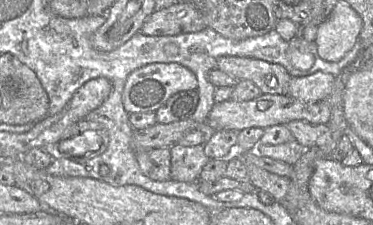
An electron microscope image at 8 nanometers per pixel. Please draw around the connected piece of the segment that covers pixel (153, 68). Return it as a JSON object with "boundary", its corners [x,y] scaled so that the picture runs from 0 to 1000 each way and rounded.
{"boundary":[[[408,280],[389,289],[340,347],[330,400],[330,471],[340,502],[418,498],[466,418],[483,404],[528,400],[531,356],[523,329],[477,280]]]}

